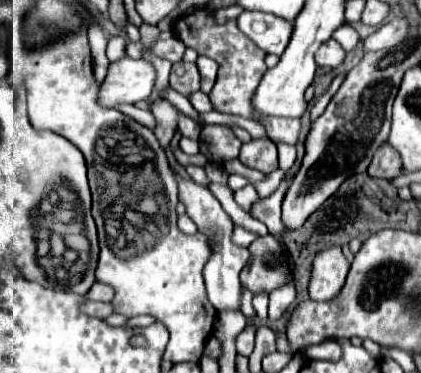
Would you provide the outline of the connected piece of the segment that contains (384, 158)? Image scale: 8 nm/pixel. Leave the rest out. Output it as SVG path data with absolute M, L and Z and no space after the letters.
M384 142L384 146L380 146L380 150L376 150L376 154L368 166L368 174L372 178L396 178L396 176L404 174L402 158L394 150L394 146L388 146L388 142Z

